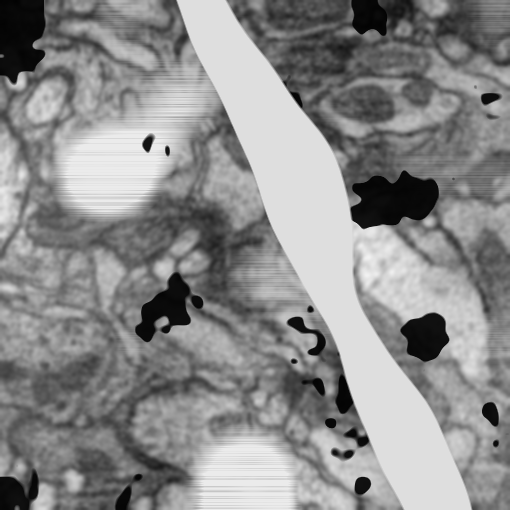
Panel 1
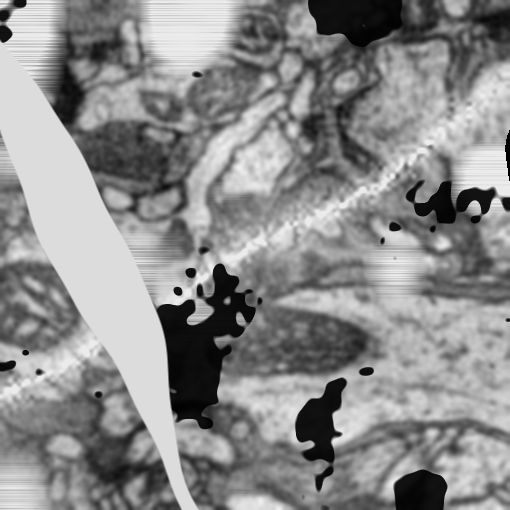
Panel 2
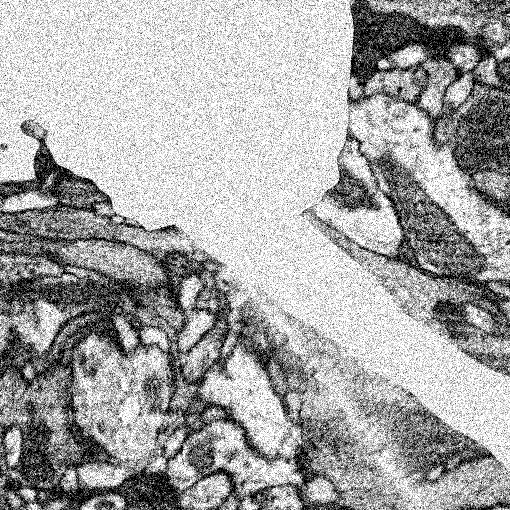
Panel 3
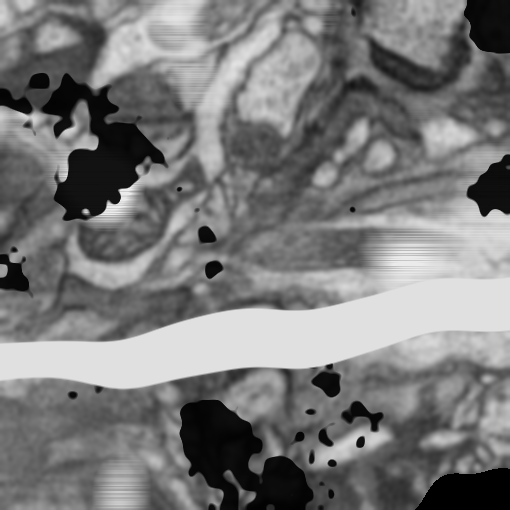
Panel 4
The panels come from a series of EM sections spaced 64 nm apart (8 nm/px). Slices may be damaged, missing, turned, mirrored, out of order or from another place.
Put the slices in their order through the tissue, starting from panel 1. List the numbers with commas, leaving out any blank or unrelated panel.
1, 3, 4, 2

